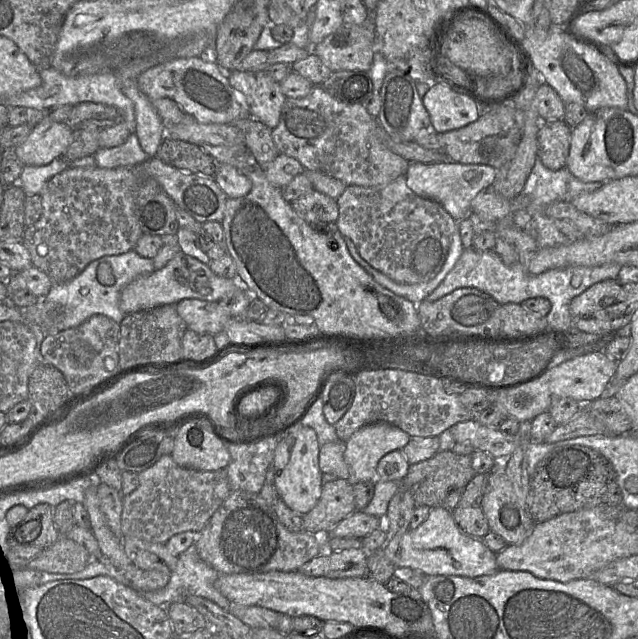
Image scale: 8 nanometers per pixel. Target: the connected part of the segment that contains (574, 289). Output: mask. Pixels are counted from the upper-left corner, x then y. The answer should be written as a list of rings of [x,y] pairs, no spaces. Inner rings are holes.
[[[470,248],[462,252],[453,269],[425,300],[433,302],[458,288],[468,287],[487,293],[500,305],[508,303],[522,304],[527,299],[543,297],[551,304],[551,310],[546,316],[547,328],[569,332],[573,329],[570,313],[571,301],[596,283],[618,279],[621,268],[622,265],[617,263],[608,263],[595,267],[570,266],[550,269],[539,275],[534,275],[526,273],[519,262],[512,265],[505,264],[494,250],[477,251]]]

